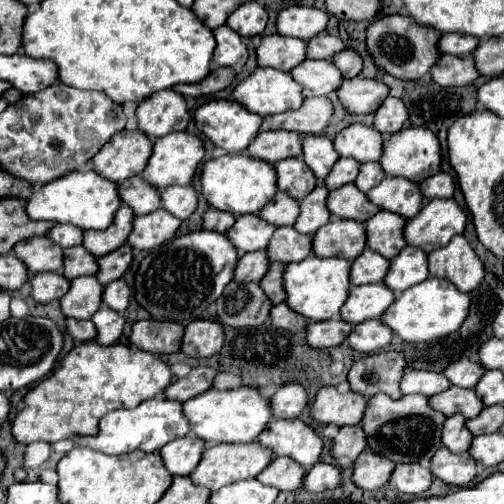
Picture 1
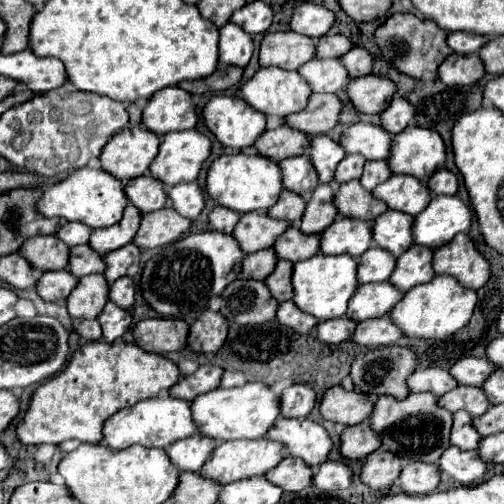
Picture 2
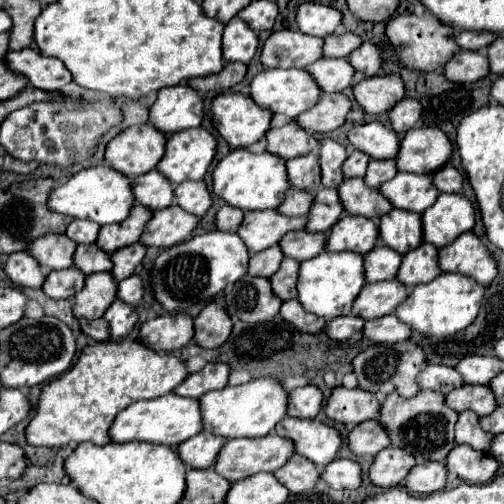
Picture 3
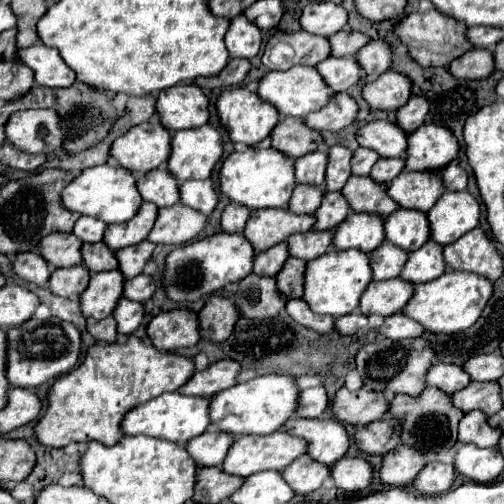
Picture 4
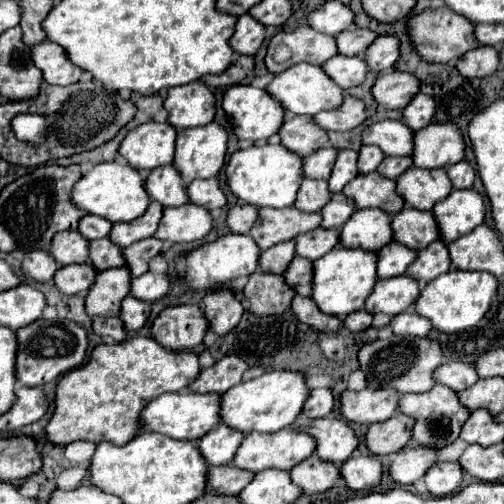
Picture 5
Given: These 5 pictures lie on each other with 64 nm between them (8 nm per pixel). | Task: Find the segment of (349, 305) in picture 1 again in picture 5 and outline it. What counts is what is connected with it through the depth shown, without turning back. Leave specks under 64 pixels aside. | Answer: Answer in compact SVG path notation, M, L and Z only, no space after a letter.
M410 276L384 278L376 282L372 296L366 300L366 310L370 314L384 312L388 316L396 316L410 308L420 296L420 286Z

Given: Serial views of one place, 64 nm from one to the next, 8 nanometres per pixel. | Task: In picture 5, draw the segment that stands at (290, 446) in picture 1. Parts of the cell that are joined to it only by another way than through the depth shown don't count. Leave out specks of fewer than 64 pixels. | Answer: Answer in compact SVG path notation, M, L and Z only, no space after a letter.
M304 418L304 424L300 426L316 438L316 454L336 466L344 464L344 460L348 460L358 448L358 438L344 418Z

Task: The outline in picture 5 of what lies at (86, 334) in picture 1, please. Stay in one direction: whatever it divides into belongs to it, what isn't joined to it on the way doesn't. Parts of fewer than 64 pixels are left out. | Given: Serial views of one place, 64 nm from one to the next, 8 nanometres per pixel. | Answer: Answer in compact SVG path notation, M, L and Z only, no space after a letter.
M96 316L94 324L92 324L92 330L96 334L100 334L104 340L112 340L112 342L122 342L128 336L128 332L124 330L124 324L122 324L120 318Z

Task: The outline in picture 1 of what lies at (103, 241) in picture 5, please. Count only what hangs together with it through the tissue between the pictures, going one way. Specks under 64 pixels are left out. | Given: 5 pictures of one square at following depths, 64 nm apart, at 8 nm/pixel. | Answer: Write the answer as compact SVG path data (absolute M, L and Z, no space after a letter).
M72 246L64 250L64 276L74 280L78 276L88 276L96 272L98 272L96 256L88 254L84 246Z

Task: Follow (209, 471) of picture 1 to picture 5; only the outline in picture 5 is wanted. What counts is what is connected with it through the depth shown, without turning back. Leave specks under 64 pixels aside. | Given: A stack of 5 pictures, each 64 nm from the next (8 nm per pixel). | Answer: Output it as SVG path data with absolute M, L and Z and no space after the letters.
M284 428L284 430L272 432L272 434L250 432L244 438L244 442L240 444L232 464L242 468L242 470L250 470L250 472L260 472L260 470L266 470L266 468L292 470L296 464L300 464L302 460L312 456L314 450L316 450L316 440L312 436L308 436L306 432L296 432L292 428Z

